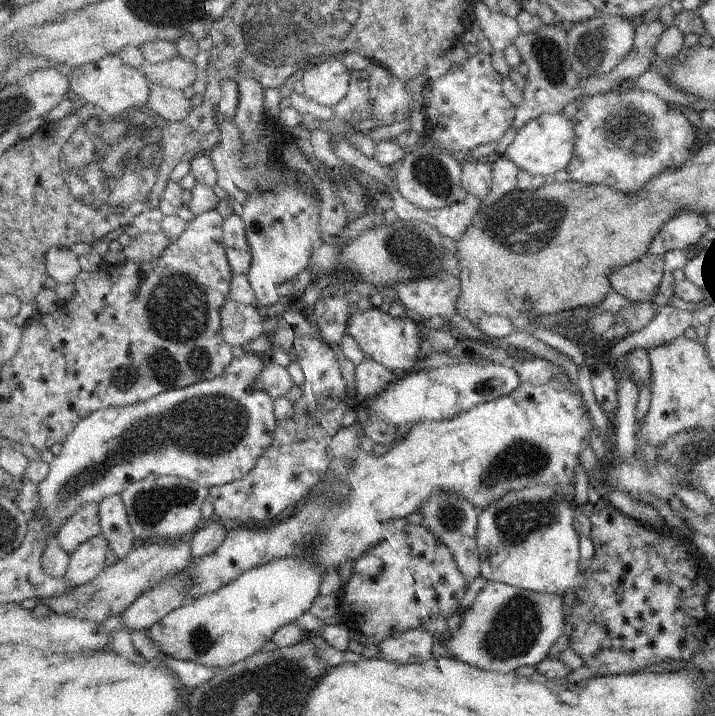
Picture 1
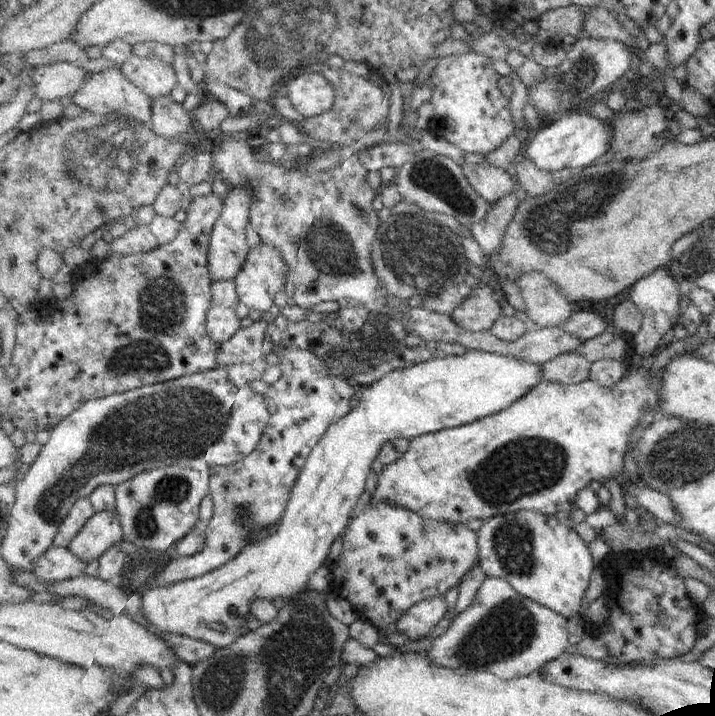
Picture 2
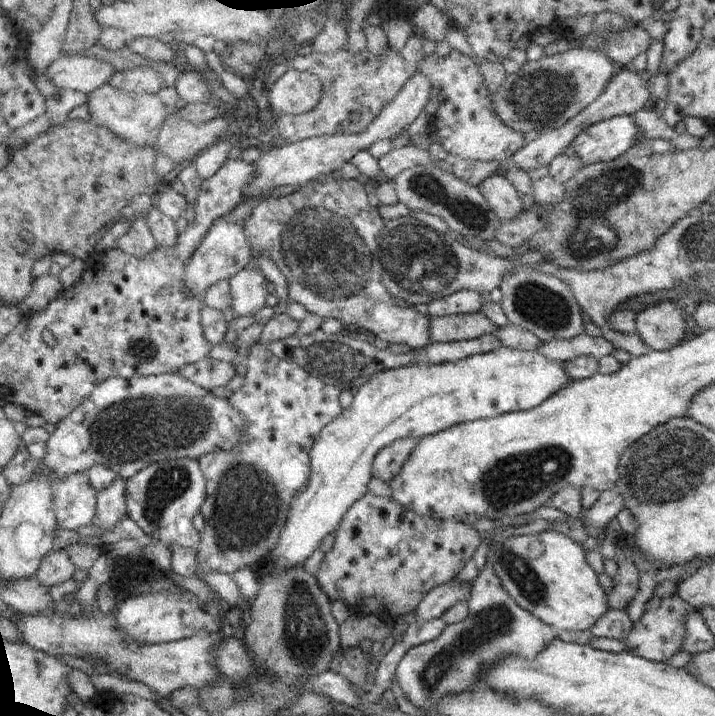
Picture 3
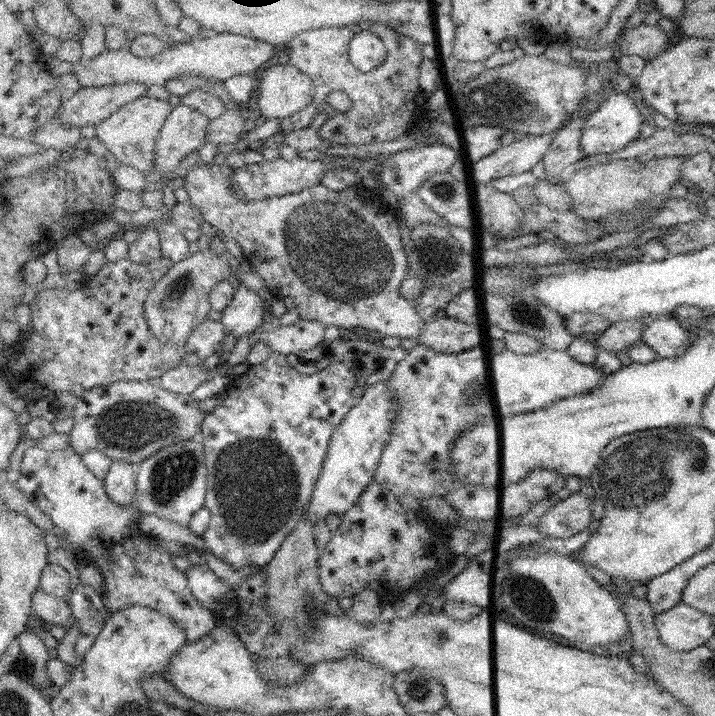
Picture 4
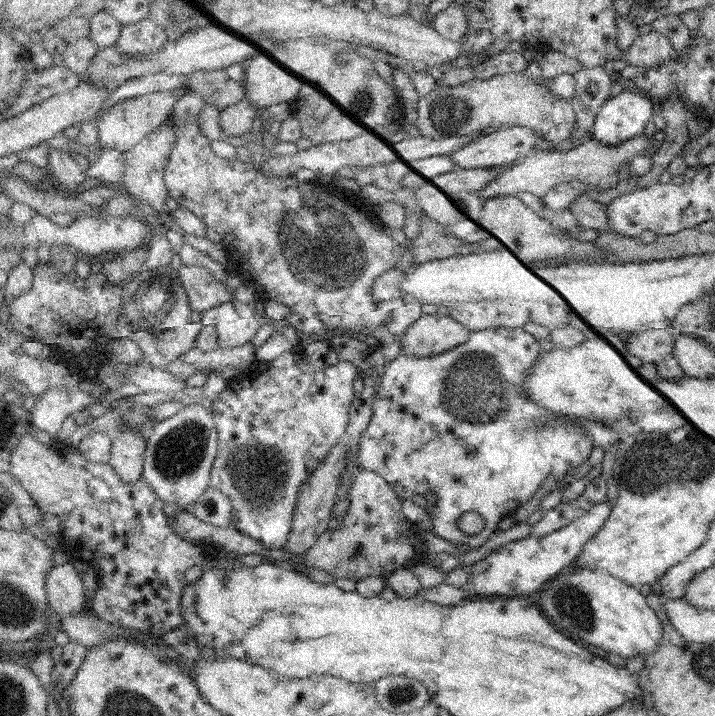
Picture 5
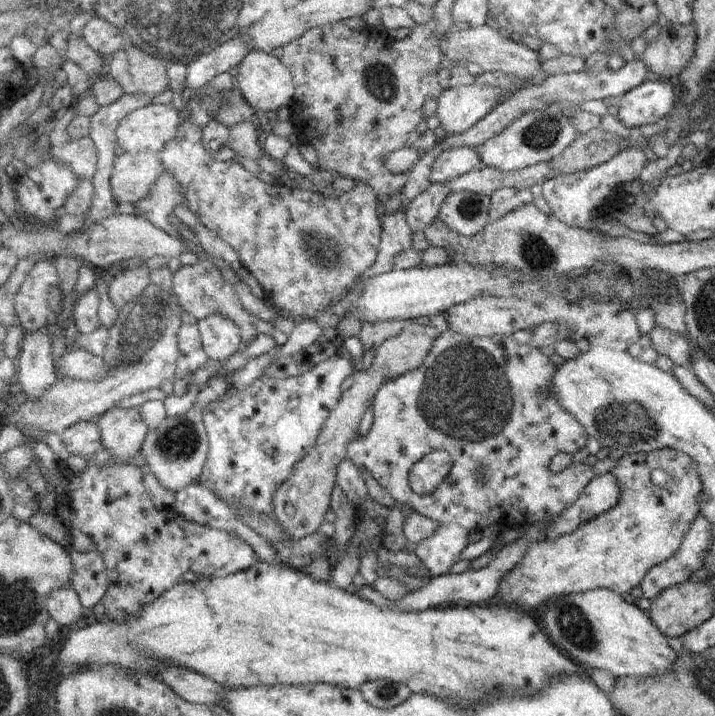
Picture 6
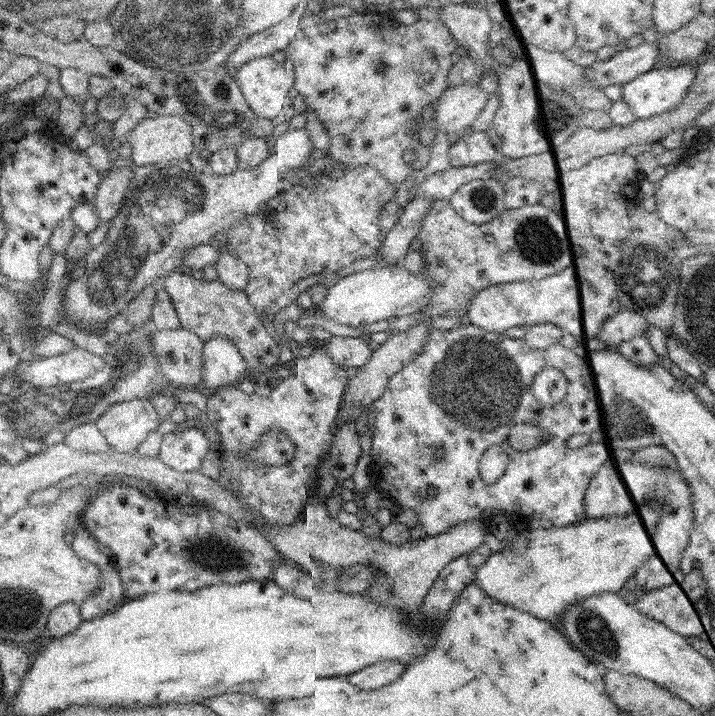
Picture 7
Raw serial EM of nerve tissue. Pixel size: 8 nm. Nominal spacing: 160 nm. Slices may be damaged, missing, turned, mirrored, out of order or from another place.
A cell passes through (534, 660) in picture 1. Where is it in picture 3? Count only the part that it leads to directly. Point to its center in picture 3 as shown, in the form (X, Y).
(498, 628)

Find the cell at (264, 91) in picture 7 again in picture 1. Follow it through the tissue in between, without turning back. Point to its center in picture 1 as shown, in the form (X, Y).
(329, 83)

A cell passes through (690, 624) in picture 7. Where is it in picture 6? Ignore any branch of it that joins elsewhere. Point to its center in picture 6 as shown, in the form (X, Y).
(688, 605)

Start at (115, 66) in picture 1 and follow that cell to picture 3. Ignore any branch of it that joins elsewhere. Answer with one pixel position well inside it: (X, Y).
(139, 118)

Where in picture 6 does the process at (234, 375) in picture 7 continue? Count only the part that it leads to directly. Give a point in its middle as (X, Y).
(223, 337)

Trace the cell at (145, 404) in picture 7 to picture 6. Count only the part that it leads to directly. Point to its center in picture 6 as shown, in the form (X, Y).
(123, 432)

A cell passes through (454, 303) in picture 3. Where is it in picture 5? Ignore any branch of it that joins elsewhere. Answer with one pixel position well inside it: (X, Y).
(475, 316)

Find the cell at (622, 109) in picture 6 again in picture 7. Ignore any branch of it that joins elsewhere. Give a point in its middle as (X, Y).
(657, 92)

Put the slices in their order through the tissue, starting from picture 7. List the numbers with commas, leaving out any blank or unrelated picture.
7, 6, 5, 4, 3, 2, 1

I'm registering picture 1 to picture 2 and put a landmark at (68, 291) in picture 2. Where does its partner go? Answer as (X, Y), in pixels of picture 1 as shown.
(74, 294)

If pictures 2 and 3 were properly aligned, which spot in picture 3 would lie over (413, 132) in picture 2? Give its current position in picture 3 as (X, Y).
(410, 137)

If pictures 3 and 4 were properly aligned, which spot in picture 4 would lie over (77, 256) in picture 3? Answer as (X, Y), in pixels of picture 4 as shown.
(82, 256)

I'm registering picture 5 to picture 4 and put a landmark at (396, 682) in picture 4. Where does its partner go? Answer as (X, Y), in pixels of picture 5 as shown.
(396, 681)

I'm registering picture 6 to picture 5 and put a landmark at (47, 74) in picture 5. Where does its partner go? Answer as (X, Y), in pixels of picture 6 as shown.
(48, 83)

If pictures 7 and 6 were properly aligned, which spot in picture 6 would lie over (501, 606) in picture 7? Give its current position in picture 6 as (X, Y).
(496, 616)

